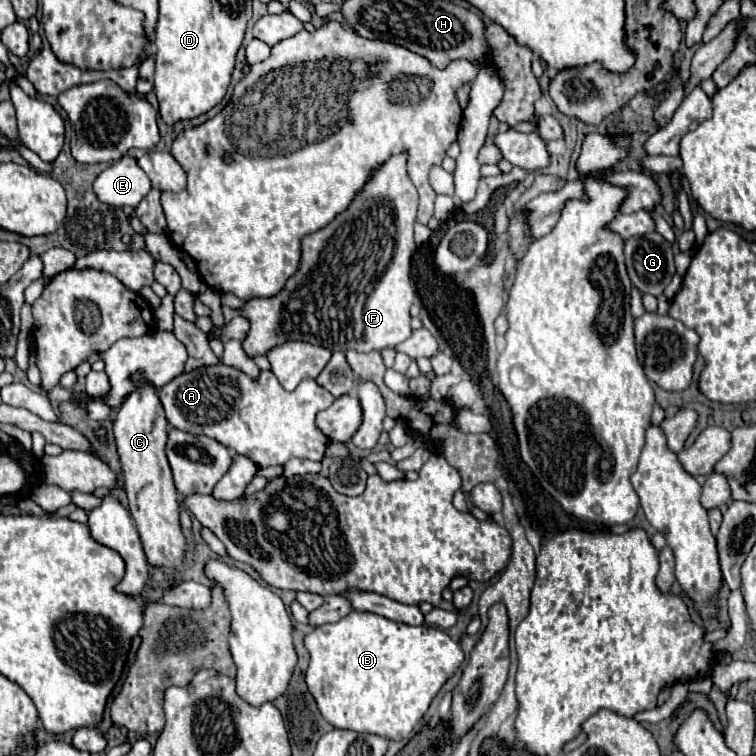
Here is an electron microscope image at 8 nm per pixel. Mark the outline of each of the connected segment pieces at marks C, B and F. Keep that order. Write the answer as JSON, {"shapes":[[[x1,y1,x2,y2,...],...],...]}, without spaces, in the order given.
{"shapes":[[[151,382,137,386,119,406,113,418,113,434,121,458,125,492,129,496,129,512,139,530,147,562,151,566,179,566,185,552,185,536,179,526,177,490,167,464,167,418]],[[357,610,349,612,339,622,317,626,311,634,305,636,305,648,311,656,305,680,321,716,333,728,379,734,389,740,403,740,409,736,409,732,427,712,433,696,463,662,463,650,459,642,451,640,439,628,431,628,427,624,409,626,403,622,387,620,373,612]],[[401,152,401,154,395,154,391,156,389,160,385,160,379,168,375,168,371,172,371,176,367,178,365,186,355,194,355,198,351,200,351,204,339,214,335,216,335,220,331,224,327,224,325,228,313,232,313,234,307,234,303,240,301,240,301,262,299,262,299,268,297,272,285,282,283,290,271,298,251,298,247,300,241,308,229,308,222,307,225,323,231,322,235,316,245,316,251,324,249,332,245,334,245,338,241,340,241,346,245,350,245,354,249,358,257,358,257,356,267,356,269,350,273,350,275,346,281,346,285,342,291,342,291,340,303,340,303,342,311,342,311,344,317,344,317,346,325,346,329,348,331,352,347,352,347,350,357,350,357,352,371,352,371,350,383,350,383,348,395,348,395,344,403,342,407,336,411,336,411,316,409,316,409,308,417,298,415,285,411,278,411,264,412,256,416,250,414,242,414,225,415,216,417,216,417,188,411,184,409,180,409,174,407,174,407,152]]]}

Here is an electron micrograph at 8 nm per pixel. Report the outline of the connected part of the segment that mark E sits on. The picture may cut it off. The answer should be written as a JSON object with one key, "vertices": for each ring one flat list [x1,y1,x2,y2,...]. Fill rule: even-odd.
{"vertices":[[123,156,119,162,105,168,95,180,95,194,109,206,135,208,151,190,149,176,139,168,137,160]]}

